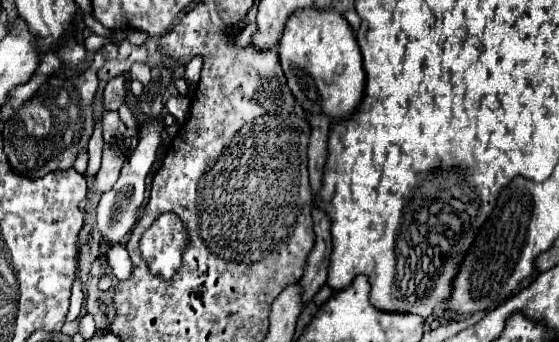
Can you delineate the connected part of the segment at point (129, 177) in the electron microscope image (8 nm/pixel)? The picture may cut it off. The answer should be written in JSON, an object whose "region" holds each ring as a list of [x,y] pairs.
{"region":[[[154,120],[154,122],[146,122],[142,132],[140,132],[140,142],[138,148],[128,156],[128,160],[124,162],[122,170],[120,170],[120,178],[118,182],[112,186],[110,192],[104,192],[98,204],[98,230],[104,238],[110,240],[110,244],[124,244],[132,226],[136,224],[136,208],[144,202],[144,188],[146,188],[146,176],[152,168],[154,156],[156,156],[156,148],[160,146],[160,132],[164,130],[162,122]]]}

